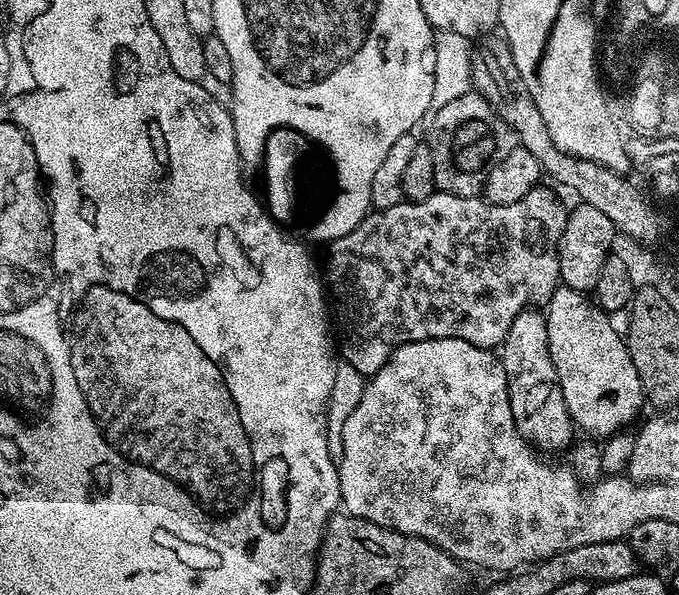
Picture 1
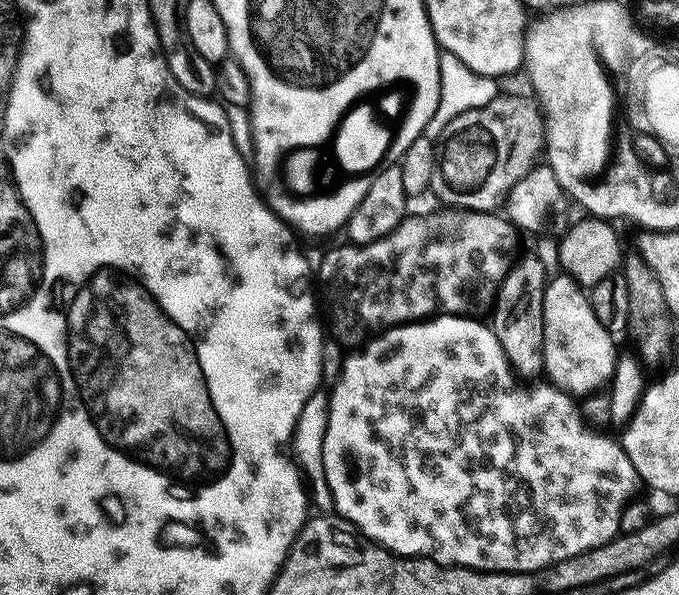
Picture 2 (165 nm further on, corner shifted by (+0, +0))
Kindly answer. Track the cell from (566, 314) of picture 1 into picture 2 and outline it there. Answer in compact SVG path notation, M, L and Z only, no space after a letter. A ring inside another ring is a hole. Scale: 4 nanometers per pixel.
M557 274L544 284L544 372L555 387L576 398L598 391L603 384L605 387L616 369L616 344L598 322L589 293L576 281Z

